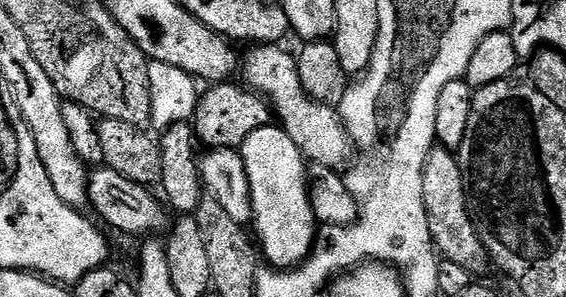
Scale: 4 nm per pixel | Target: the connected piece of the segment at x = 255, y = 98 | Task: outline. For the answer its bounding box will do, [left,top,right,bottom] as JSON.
[191,81,275,149]

